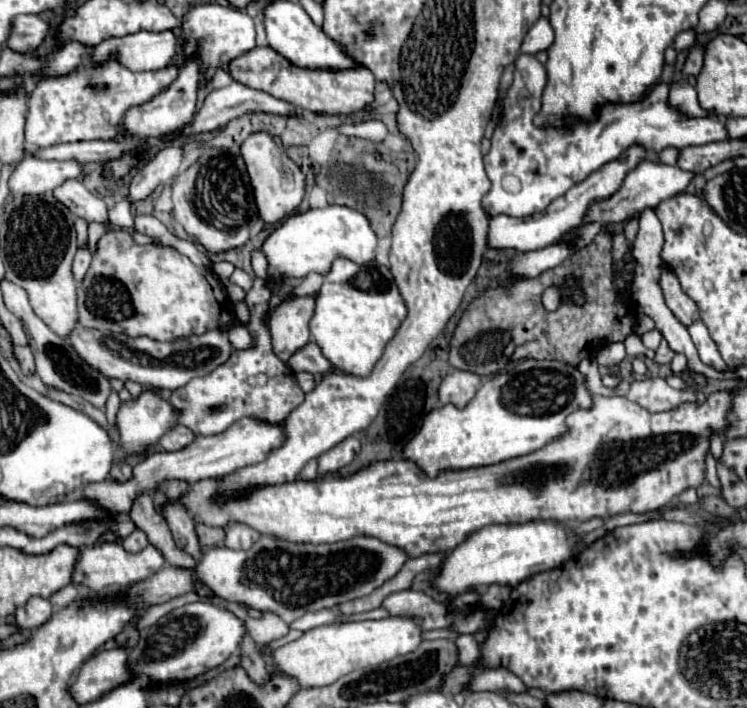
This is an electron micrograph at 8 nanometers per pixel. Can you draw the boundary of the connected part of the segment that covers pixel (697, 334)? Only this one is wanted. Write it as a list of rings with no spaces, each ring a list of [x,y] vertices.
[[[701,318],[693,320],[693,324],[689,324],[687,330],[689,330],[691,338],[693,338],[693,344],[695,344],[697,352],[699,352],[701,362],[705,362],[705,364],[709,364],[709,366],[713,366],[717,370],[727,370],[727,364],[723,362],[723,358],[721,358],[721,354],[717,350],[717,344],[711,340],[709,330],[703,324],[703,320]]]

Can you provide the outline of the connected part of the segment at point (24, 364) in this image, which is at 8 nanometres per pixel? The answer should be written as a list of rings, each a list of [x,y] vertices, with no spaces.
[[[15,346],[15,356],[21,364],[21,370],[27,372],[27,374],[33,374],[35,366],[33,366],[33,354],[31,354],[31,348],[29,346]]]

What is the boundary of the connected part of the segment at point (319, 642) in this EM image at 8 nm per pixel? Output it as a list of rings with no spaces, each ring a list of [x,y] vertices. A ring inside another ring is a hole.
[[[389,616],[383,620],[365,620],[347,624],[337,622],[307,630],[299,640],[277,648],[273,652],[273,660],[277,662],[281,672],[295,676],[301,688],[327,686],[353,670],[365,666],[379,666],[385,660],[393,660],[401,654],[413,652],[423,640],[421,634],[423,628],[413,618],[407,616]]]

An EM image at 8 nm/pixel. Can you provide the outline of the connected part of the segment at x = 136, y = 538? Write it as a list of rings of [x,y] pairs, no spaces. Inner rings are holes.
[[[135,528],[135,530],[133,530],[133,532],[123,540],[123,548],[125,548],[127,552],[131,552],[131,554],[141,552],[147,544],[149,544],[149,540],[147,540],[145,532],[139,530],[139,528]]]

